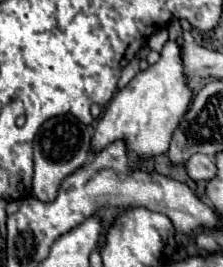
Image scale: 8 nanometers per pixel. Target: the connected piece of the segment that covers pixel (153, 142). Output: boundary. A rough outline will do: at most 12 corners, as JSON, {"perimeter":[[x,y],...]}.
{"perimeter":[[183,46],[109,102],[95,150],[123,138],[139,158],[165,154],[193,90]]}

